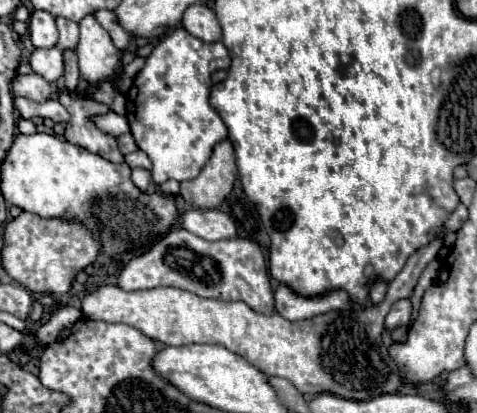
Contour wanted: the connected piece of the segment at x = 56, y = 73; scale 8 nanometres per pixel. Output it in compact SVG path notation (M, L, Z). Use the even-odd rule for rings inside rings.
M58 47L52 49L34 49L30 59L32 71L44 77L50 83L56 83L64 75L64 61L62 51Z

